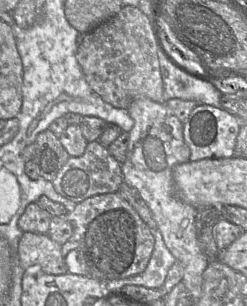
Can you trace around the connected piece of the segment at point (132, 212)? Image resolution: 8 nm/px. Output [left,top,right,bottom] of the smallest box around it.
[66,192,155,281]

